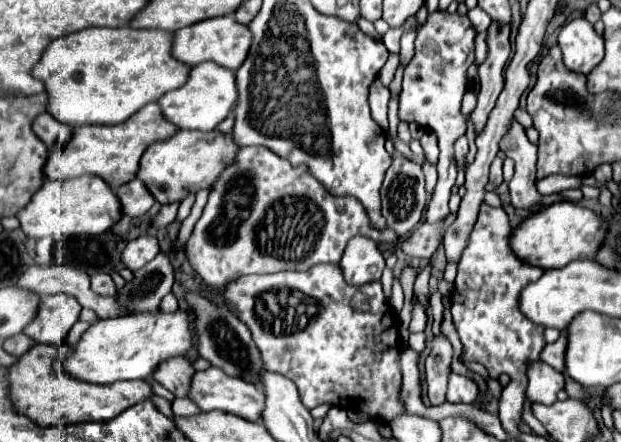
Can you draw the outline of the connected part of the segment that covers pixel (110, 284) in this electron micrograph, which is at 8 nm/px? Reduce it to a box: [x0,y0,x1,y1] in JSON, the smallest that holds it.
[92,273,116,297]

